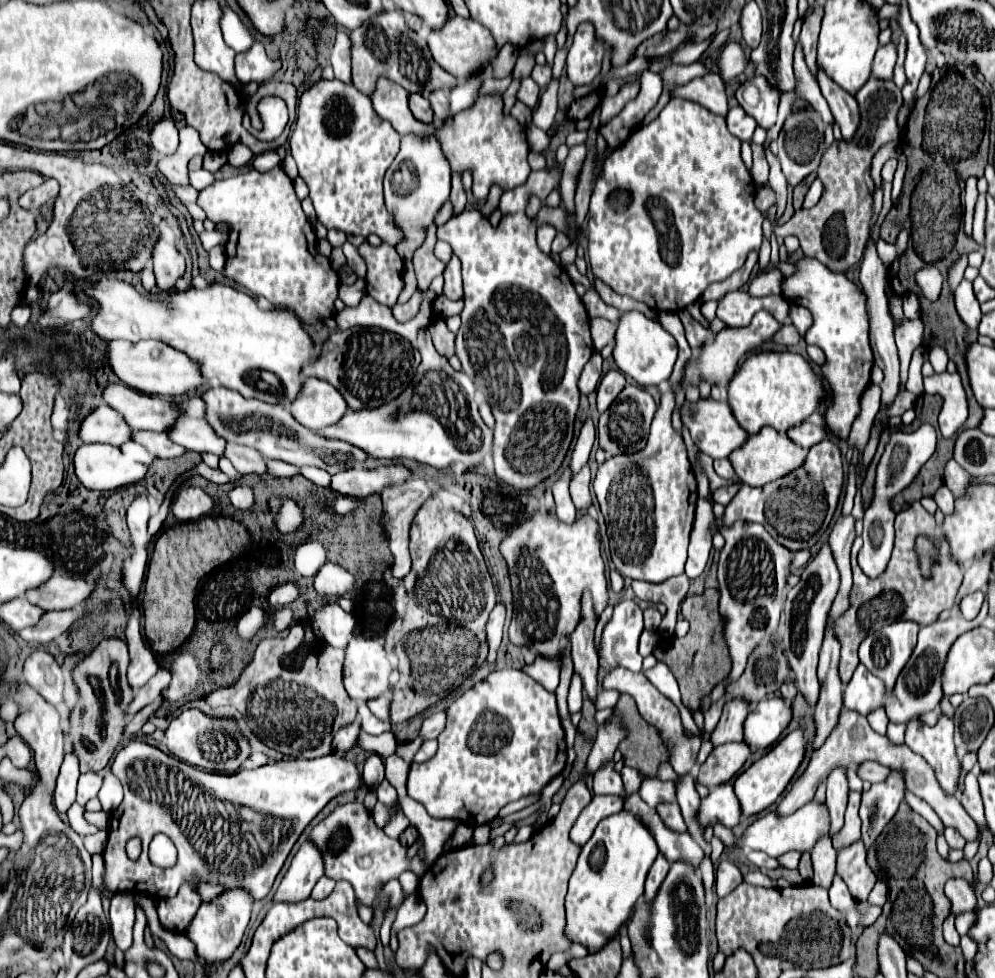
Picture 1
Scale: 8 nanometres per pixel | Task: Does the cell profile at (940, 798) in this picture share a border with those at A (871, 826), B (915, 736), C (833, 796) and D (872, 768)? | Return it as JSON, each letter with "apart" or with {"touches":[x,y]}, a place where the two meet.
{"A":{"touches":[903,777]},"B":{"touches":[932,769]},"C":{"touches":[834,768]},"D":{"touches":[877,762]}}

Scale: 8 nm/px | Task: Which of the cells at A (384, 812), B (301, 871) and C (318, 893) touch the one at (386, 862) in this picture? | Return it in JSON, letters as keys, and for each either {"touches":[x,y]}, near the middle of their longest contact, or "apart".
{"A":{"touches":[374,821]},"B":{"touches":[319,854]},"C":{"touches":[329,877]}}

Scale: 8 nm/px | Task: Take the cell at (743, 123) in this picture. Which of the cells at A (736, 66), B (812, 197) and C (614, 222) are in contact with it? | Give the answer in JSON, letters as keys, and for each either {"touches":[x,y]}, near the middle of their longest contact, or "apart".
{"A":"apart","B":"apart","C":{"touches":[730,132]}}

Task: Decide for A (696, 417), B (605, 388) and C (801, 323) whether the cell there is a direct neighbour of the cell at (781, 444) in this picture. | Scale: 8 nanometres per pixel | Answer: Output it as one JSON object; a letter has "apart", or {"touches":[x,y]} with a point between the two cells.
{"A":{"touches":[739,448]},"B":"apart","C":"apart"}

